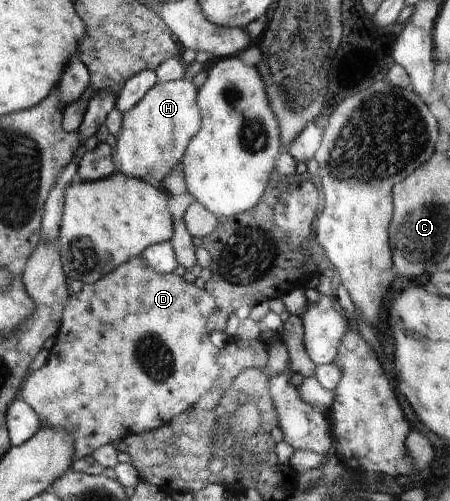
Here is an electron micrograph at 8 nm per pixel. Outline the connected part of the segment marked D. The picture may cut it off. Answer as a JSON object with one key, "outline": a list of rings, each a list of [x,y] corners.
{"outline":[[[140,256],[134,257],[126,263],[122,263],[114,272],[108,273],[92,285],[84,285],[78,293],[70,294],[70,299],[64,307],[63,317],[59,331],[55,334],[55,341],[50,349],[49,361],[37,371],[30,373],[21,388],[20,398],[38,415],[39,423],[43,427],[54,427],[62,431],[72,431],[74,438],[73,460],[80,460],[107,444],[115,444],[128,437],[128,435],[139,435],[140,433],[155,431],[167,425],[174,417],[184,416],[186,411],[193,408],[196,403],[214,385],[218,377],[219,368],[216,364],[219,349],[212,344],[209,333],[206,331],[208,317],[214,312],[215,301],[208,291],[199,289],[192,283],[184,281],[183,277],[178,277],[174,273],[160,275],[154,269],[146,267],[146,263]]]}

